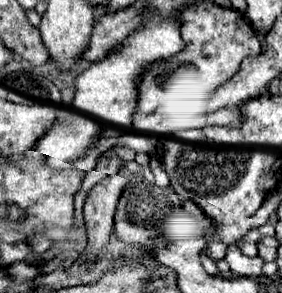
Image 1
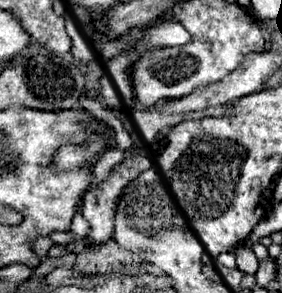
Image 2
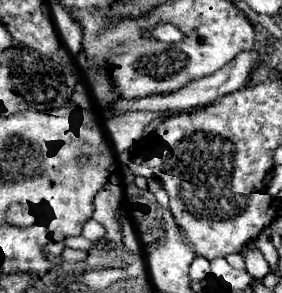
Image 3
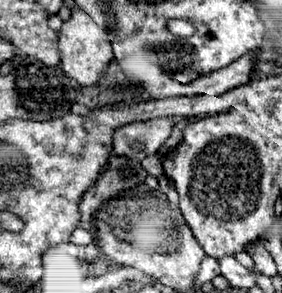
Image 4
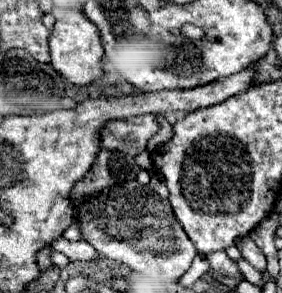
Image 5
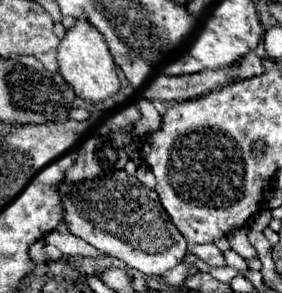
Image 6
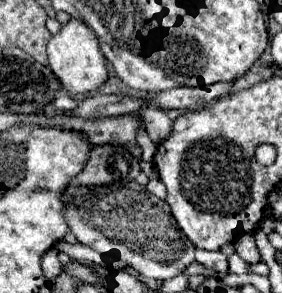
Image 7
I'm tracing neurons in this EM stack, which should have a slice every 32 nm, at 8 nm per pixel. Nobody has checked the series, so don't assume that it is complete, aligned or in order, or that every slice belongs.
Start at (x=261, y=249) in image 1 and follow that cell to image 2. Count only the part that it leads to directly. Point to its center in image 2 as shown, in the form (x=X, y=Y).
(x=247, y=260)

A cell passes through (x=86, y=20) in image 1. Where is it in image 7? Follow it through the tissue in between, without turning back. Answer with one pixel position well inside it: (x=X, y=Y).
(x=74, y=55)

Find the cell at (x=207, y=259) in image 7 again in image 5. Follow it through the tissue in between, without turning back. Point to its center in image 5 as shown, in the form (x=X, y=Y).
(x=222, y=264)

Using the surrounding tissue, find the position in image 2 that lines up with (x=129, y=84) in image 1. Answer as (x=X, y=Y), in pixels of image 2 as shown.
(x=131, y=77)

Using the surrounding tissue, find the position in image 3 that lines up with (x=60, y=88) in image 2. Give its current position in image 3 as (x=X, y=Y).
(x=50, y=88)

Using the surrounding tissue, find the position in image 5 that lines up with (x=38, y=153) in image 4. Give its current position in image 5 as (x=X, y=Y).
(x=30, y=148)

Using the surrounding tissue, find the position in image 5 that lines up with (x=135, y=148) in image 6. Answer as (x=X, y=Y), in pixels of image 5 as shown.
(x=148, y=159)

